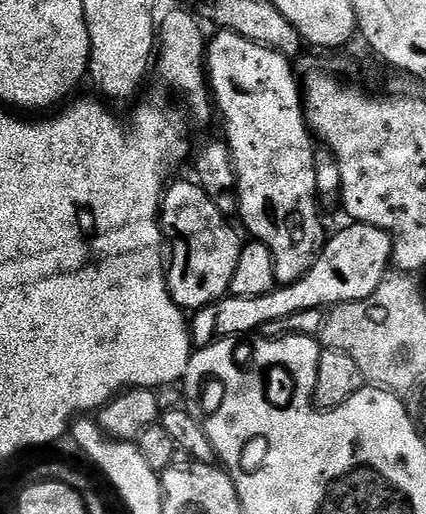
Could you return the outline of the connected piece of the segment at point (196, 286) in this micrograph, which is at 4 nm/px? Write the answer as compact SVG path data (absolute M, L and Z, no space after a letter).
M177 181L167 186L159 209L159 225L166 234L164 245L168 250L166 286L174 302L184 311L206 309L209 305L211 308L230 293L244 237L230 226L231 222L216 209L197 182Z

